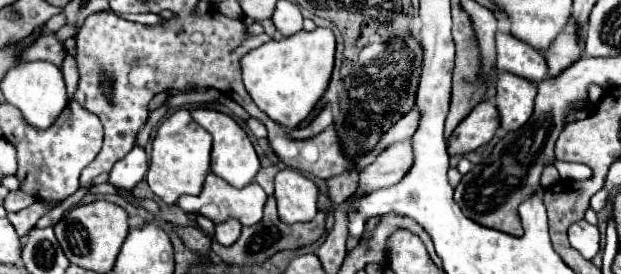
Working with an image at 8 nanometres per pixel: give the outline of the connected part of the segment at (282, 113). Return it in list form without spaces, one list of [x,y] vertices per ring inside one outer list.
[[[315,28],[313,32],[301,30],[277,42],[271,40],[247,52],[241,60],[241,72],[249,96],[271,120],[287,128],[297,128],[309,118],[331,82],[335,44],[335,34],[329,28]]]

